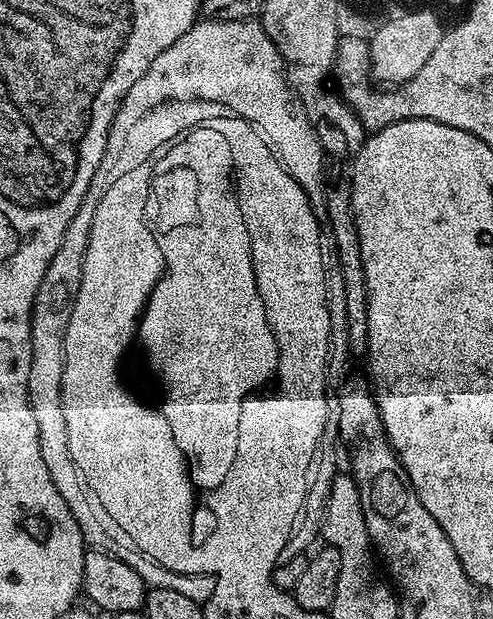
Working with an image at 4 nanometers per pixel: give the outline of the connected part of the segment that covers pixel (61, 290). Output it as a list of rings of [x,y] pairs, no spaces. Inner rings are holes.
[[[256,19],[238,22],[197,20],[190,31],[186,31],[186,35],[174,39],[174,43],[170,43],[170,47],[166,47],[166,51],[162,51],[154,63],[150,63],[150,71],[146,71],[146,75],[142,75],[142,79],[138,79],[130,91],[126,91],[116,107],[102,163],[98,163],[98,171],[94,171],[94,179],[90,179],[90,187],[74,219],[70,219],[70,227],[66,227],[66,235],[58,251],[54,251],[54,259],[50,259],[50,267],[46,267],[46,275],[42,275],[42,283],[34,295],[30,327],[32,362],[28,380],[28,402],[34,423],[38,423],[42,463],[46,463],[46,471],[50,471],[54,487],[58,487],[58,495],[66,499],[66,507],[70,507],[70,515],[74,515],[82,531],[85,546],[114,555],[114,559],[122,559],[122,563],[126,563],[126,567],[134,567],[134,571],[142,575],[144,584],[151,588],[179,591],[201,603],[211,595],[216,578],[207,577],[204,573],[170,571],[146,556],[131,541],[119,536],[111,537],[100,526],[102,510],[70,455],[60,388],[64,340],[71,317],[72,300],[82,283],[83,259],[90,243],[90,227],[94,223],[94,211],[102,195],[106,195],[106,191],[127,172],[134,171],[144,163],[160,145],[166,144],[178,133],[207,124],[214,118],[249,121],[260,132],[284,170],[304,188],[317,218],[326,218],[324,148],[314,127],[310,127],[299,101],[290,92],[284,60],[280,58],[270,35],[266,35],[263,25]]]

